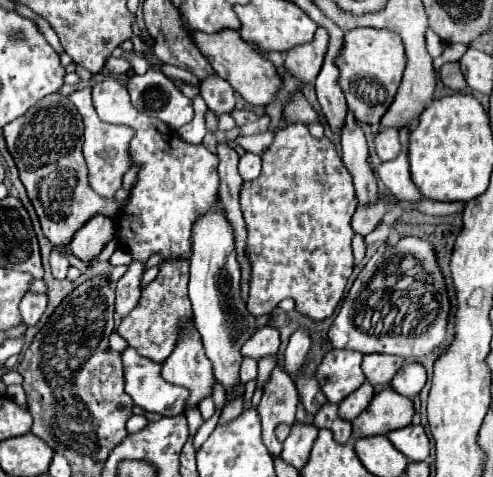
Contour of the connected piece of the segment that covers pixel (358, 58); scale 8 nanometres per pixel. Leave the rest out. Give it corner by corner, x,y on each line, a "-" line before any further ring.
351,29
345,33
345,55
337,59
337,67
341,67
341,89
345,91
349,109
355,113
359,121
377,127
381,117
393,103
403,71
407,67
403,41
399,39
399,35
387,29

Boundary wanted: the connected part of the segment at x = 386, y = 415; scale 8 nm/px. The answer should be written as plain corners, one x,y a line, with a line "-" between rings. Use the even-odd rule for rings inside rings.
391,387
375,393
369,407
353,419
353,439
387,435
389,431
411,425
413,401
397,395

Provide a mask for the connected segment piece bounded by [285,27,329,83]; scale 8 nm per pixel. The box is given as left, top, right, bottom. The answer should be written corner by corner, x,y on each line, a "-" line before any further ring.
319,27
313,43
295,47
293,51
287,53
287,57
285,57
287,73
297,77
301,83
315,81
315,77
319,75
321,65
323,65
327,41
329,41
329,35
325,35
325,31
321,31
321,27

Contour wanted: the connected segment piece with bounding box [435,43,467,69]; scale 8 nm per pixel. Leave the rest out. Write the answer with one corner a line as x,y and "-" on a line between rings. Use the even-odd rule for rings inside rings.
449,43
449,45
445,47
445,51
443,51
443,55
435,59
435,69
439,69
441,65
445,65
447,61
459,61
465,51
467,51
467,45
451,45
451,43

